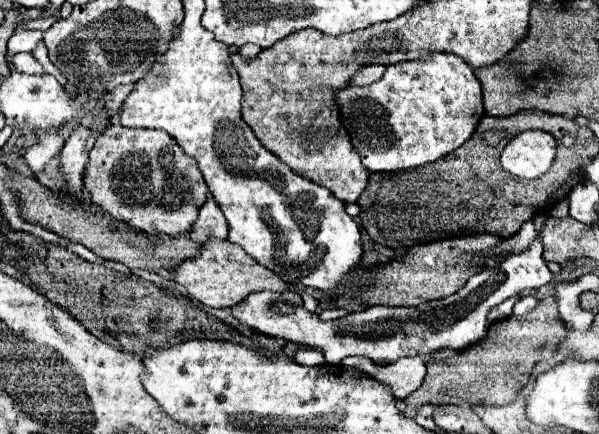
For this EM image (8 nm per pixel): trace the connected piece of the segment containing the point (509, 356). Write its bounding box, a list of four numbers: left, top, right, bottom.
[404,299,566,405]

